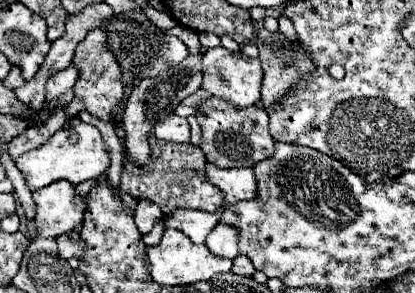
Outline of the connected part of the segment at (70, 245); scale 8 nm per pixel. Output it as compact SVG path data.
M69 232L69 234L61 234L57 238L59 242L59 254L65 258L65 260L71 260L71 258L81 258L81 252L83 252L83 238L79 232Z

